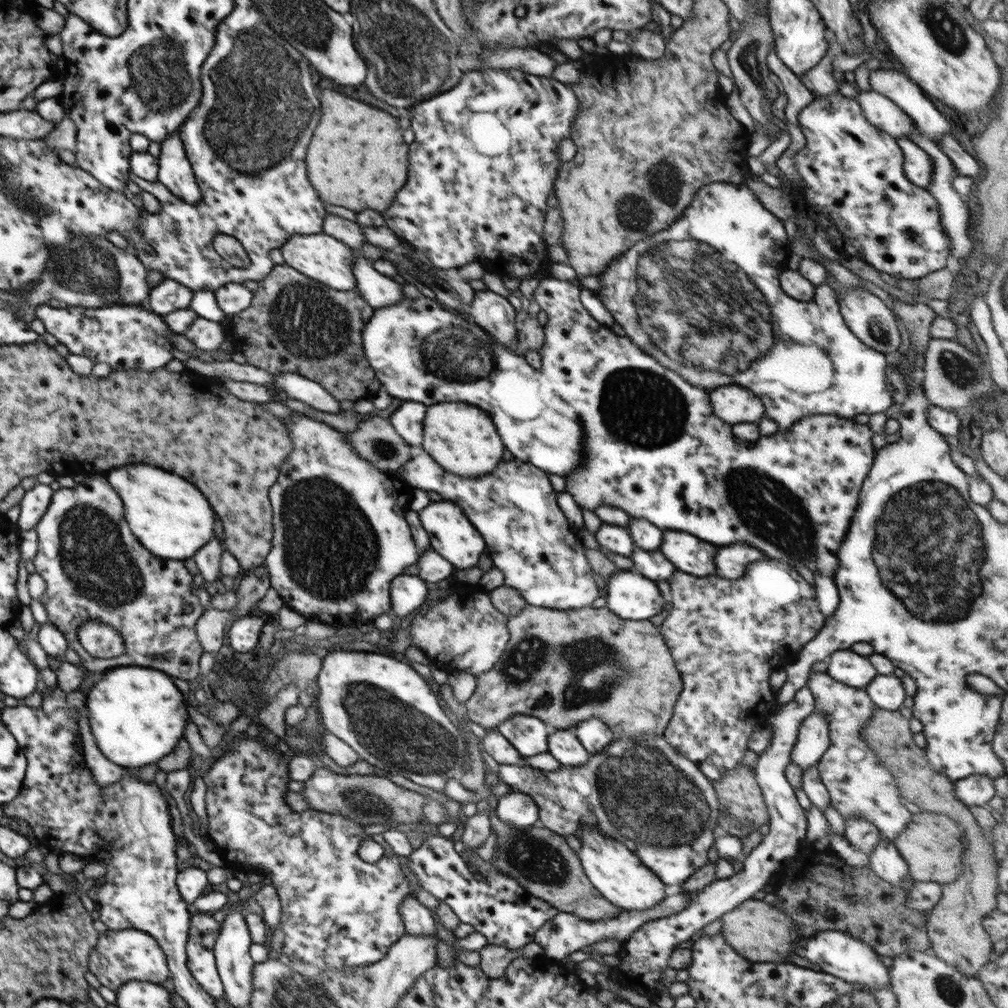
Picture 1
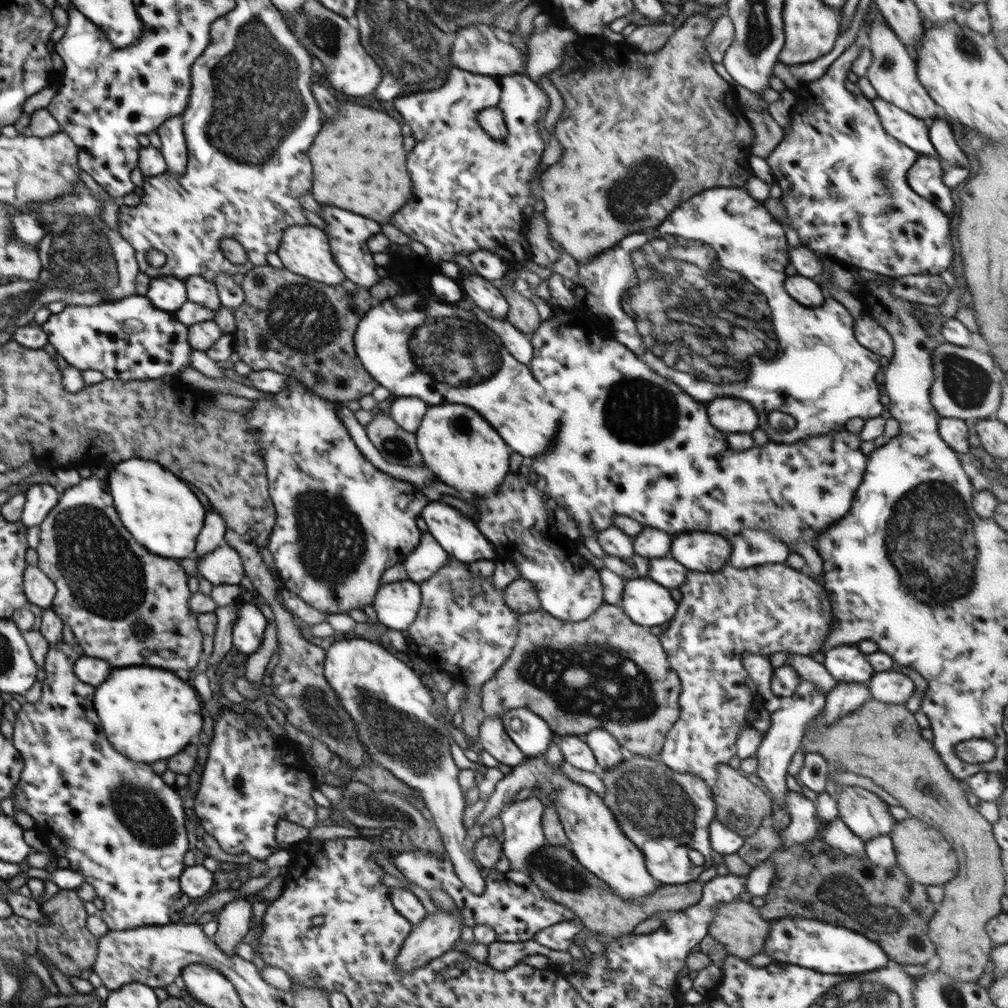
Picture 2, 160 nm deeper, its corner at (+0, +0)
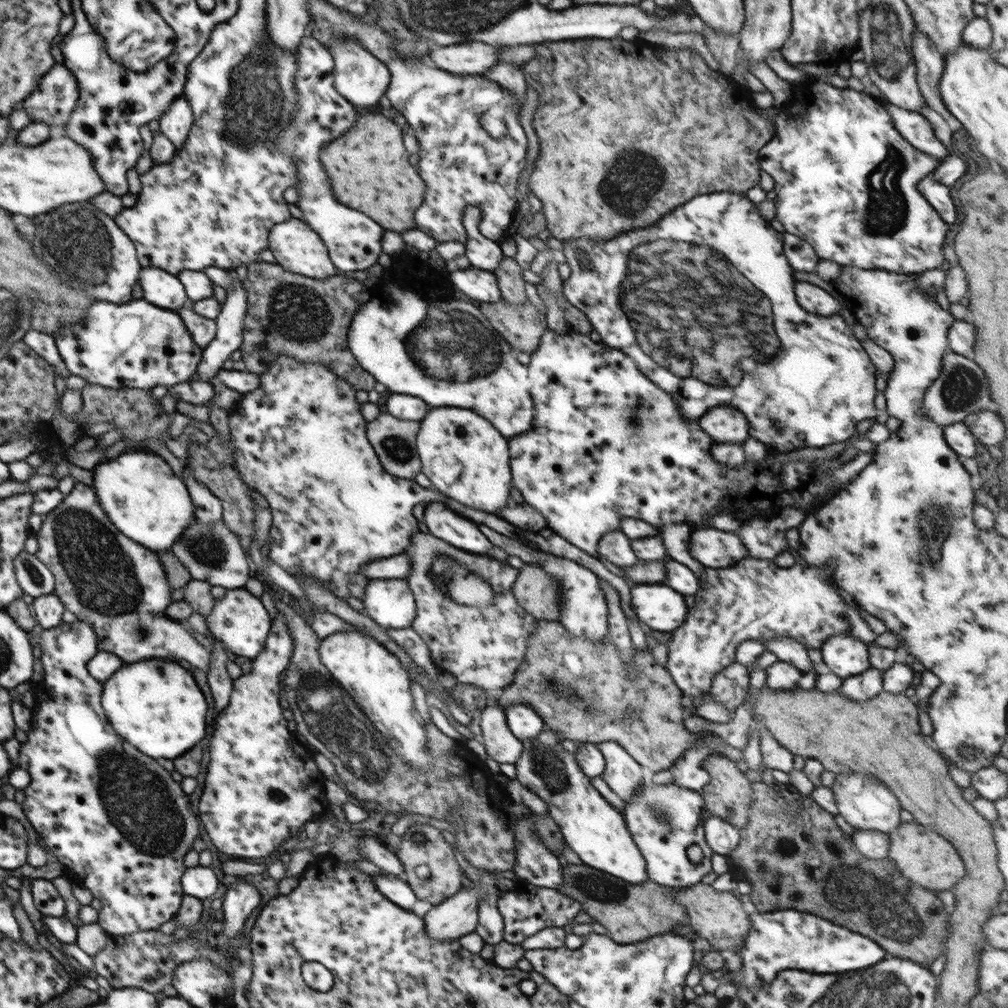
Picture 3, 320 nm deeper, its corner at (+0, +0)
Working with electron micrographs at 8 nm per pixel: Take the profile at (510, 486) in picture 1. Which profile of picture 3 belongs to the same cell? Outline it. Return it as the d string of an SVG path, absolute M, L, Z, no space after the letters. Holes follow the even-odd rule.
M546 553L548 558L544 562L534 565L542 567L561 584L561 618L560 622L574 636L587 636L593 640L603 640L608 634L606 599L604 591L594 572L572 560L556 557Z

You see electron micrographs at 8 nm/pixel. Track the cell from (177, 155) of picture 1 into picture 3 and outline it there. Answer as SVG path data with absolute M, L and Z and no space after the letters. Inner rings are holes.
M184 96L174 99L159 121L160 131L175 144L175 149L178 150L186 140L193 123L193 110L188 99Z

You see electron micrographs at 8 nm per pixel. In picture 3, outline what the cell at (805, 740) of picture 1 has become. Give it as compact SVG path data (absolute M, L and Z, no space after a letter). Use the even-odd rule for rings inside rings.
M870 666L864 672L845 678L838 691L850 700L870 700L885 690L883 673Z

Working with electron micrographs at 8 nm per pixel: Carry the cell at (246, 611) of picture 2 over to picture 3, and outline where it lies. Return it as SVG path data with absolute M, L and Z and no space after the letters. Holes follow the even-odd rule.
M242 587L227 590L223 598L216 599L213 609L205 618L205 623L212 639L217 638L228 651L251 661L264 648L273 616L266 610L260 599Z

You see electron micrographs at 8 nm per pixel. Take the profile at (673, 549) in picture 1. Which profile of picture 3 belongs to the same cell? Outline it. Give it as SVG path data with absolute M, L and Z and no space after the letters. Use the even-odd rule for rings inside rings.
M699 527L691 531L690 556L705 567L726 568L746 558L746 545L737 532L715 527Z

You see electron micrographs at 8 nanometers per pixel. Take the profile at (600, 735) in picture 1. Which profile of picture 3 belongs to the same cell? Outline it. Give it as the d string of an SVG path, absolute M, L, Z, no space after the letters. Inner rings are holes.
M603 740L597 745L605 760L601 778L608 784L614 795L620 797L625 803L631 802L638 789L644 784L642 766L629 756L619 743Z

